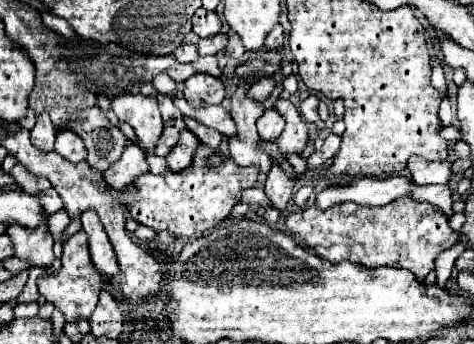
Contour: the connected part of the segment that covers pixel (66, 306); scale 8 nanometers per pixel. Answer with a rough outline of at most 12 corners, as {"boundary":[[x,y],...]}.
{"boundary":[[87,235],[63,243],[63,267],[39,277],[39,293],[67,323],[89,319],[103,277]]}

